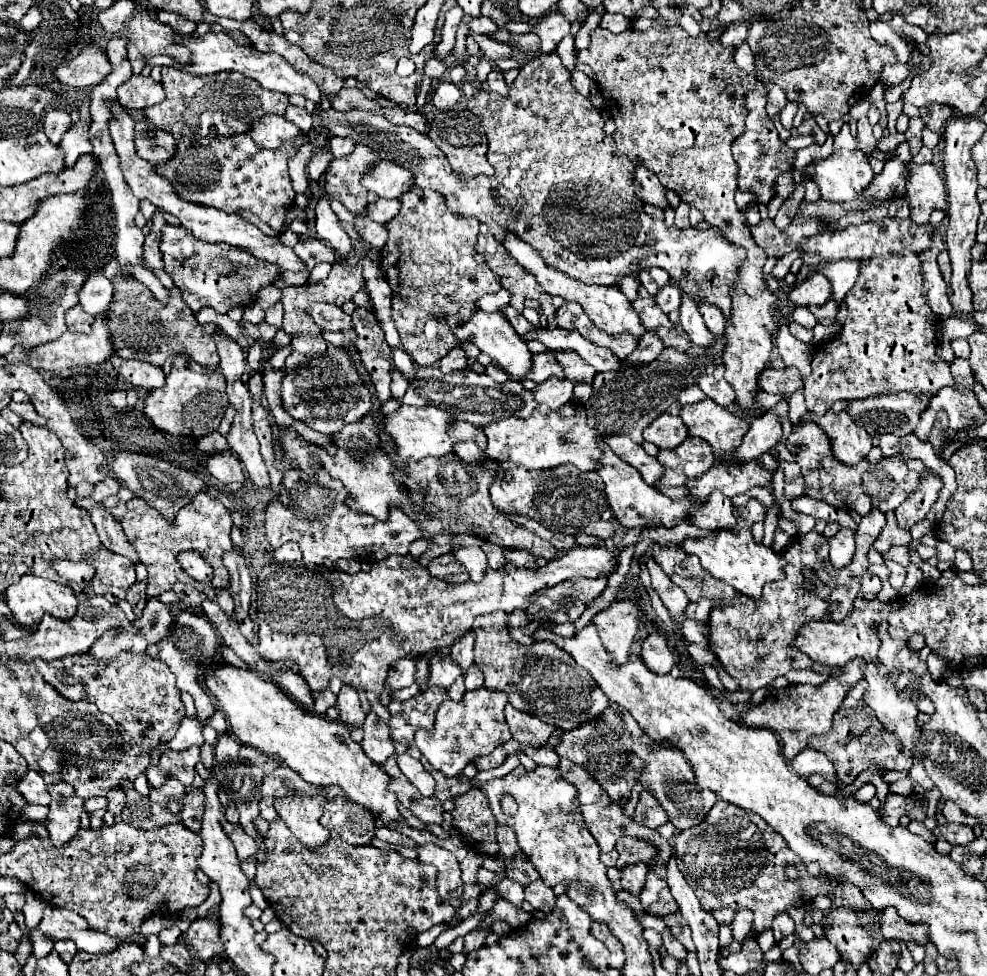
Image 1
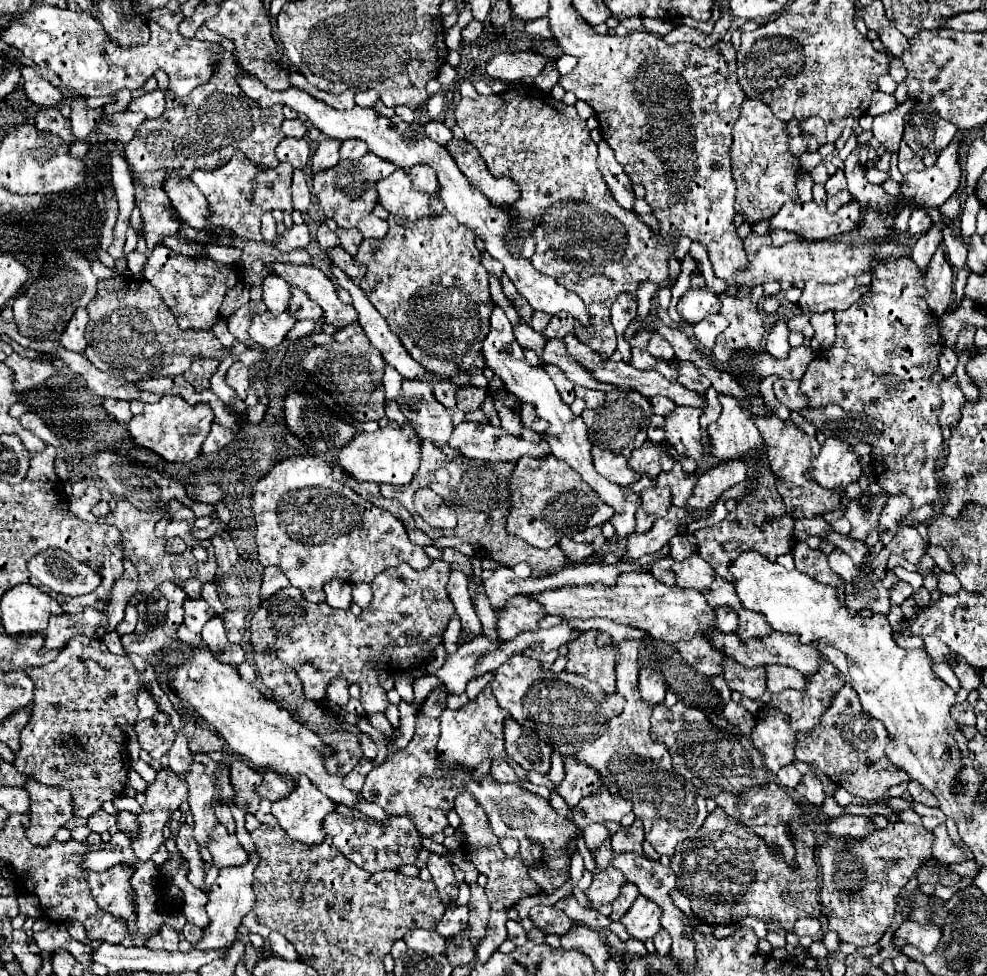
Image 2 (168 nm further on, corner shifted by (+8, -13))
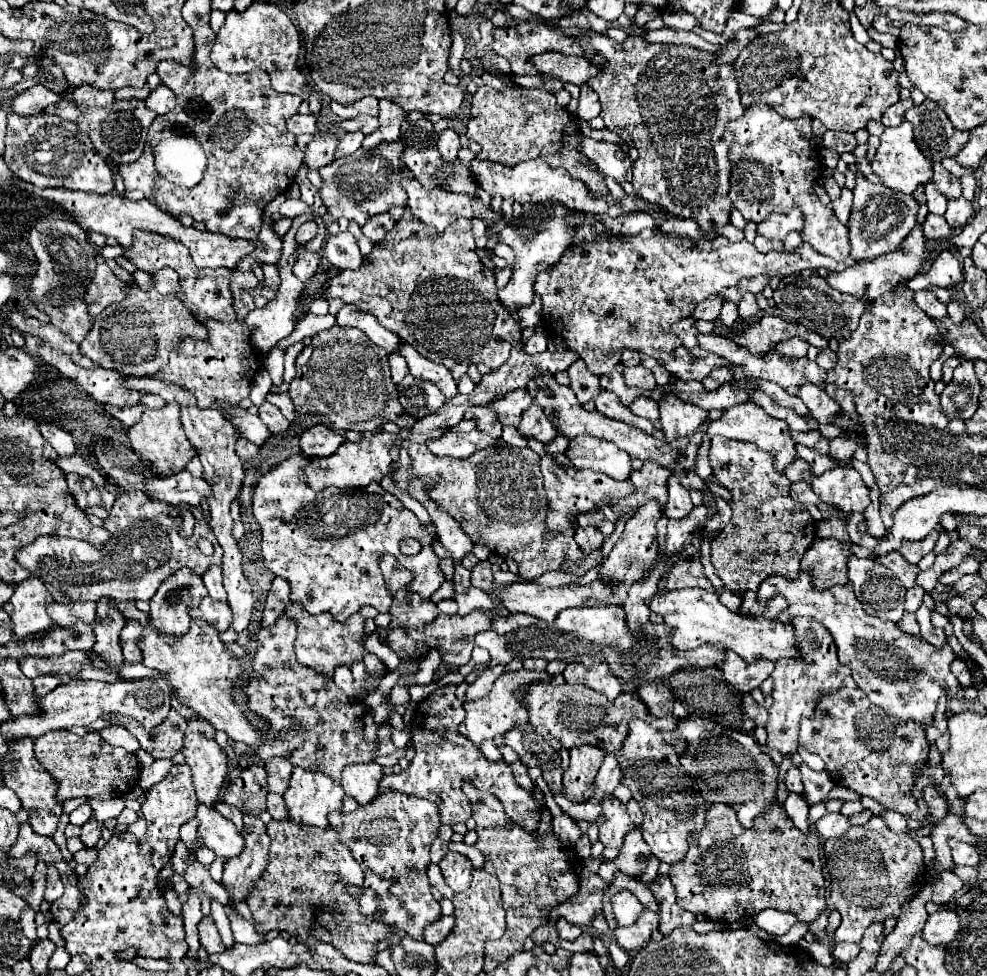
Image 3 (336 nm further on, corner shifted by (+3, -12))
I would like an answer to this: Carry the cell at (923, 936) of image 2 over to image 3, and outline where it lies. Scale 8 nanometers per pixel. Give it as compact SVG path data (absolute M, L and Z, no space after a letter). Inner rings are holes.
M939 910L929 914L923 930L923 938L929 944L949 944L961 930L961 922L953 910Z

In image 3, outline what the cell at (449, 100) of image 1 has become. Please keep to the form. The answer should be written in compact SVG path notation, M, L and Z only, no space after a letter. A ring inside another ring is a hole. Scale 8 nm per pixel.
M445 130L445 132L439 136L439 140L437 140L437 148L439 148L439 152L443 154L443 158L445 158L447 162L457 160L457 152L459 152L459 148L461 148L457 132L455 132L455 130Z

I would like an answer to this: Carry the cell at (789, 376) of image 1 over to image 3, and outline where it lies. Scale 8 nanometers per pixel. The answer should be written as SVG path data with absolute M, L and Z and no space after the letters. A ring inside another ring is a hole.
M803 384L799 388L799 398L813 412L819 424L831 424L841 414L841 406L815 384Z

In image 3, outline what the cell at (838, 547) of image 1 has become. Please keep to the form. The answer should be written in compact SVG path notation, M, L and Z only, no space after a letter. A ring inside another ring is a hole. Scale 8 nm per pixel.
M849 558L849 582L853 584L857 600L877 618L899 622L905 614L907 588L899 578L871 558Z

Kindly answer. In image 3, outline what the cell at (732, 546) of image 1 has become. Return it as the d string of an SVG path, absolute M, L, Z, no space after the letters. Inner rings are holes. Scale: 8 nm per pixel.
M801 572L797 580L773 574L761 582L757 590L759 602L767 602L773 594L783 594L789 602L789 608L781 614L783 624L789 624L795 616L813 616L817 622L821 622L835 638L839 662L851 668L853 680L873 704L881 706L899 720L915 720L929 726L941 696L947 694L951 698L963 698L963 690L949 670L951 662L955 660L955 652L949 644L935 648L921 636L901 632L893 622L869 616L855 598L851 584L837 586L835 598L833 588L819 592L811 586L811 582L813 576L807 572Z

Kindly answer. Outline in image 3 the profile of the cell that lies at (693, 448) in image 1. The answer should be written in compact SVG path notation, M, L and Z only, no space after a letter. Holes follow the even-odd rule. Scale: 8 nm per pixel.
M671 476L669 478L669 502L665 506L665 516L679 520L679 518L685 518L691 510L693 510L693 504L689 498L689 490L681 486L679 478Z

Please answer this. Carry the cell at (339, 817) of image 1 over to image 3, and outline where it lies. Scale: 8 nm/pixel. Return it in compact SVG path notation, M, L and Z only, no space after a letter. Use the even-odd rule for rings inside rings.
M385 790L351 814L331 814L329 824L363 868L365 880L361 887L346 885L347 892L359 902L359 912L371 920L383 920L383 924L399 928L413 938L421 938L423 928L441 918L441 906L431 896L427 878L429 850L441 830L439 808L423 798Z

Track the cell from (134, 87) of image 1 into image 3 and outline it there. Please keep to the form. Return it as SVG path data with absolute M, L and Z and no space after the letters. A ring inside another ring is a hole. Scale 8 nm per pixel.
M159 84L159 86L149 94L149 98L145 100L145 104L147 104L149 110L153 110L153 112L157 112L157 114L167 114L167 112L171 112L171 110L175 108L175 94L173 94L171 88Z

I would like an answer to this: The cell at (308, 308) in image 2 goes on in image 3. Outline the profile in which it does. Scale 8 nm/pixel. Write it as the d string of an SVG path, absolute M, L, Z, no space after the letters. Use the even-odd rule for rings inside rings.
M303 252L297 260L297 264L293 266L293 274L299 278L299 280L309 280L315 270L317 270L317 264L319 264L319 254L315 252Z

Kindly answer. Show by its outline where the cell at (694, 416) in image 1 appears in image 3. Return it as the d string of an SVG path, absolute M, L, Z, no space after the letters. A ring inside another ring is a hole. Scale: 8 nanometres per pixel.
M669 390L663 392L663 396L657 404L659 404L659 412L661 412L661 418L659 418L661 430L667 440L691 436L707 420L707 412L703 408L681 402Z

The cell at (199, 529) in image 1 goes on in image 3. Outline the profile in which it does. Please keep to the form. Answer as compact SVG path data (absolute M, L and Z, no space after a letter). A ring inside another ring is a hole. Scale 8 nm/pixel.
M141 490L119 492L115 504L105 520L105 528L111 532L107 544L95 548L83 540L71 538L51 538L39 536L35 542L15 552L15 560L39 576L45 584L55 586L71 600L91 600L99 602L101 598L109 600L151 600L157 592L157 586L179 568L191 568L197 574L203 574L209 566L221 564L223 550L215 542L215 536L203 518L201 508L189 508L197 518L195 532L191 538L181 538L180 517L169 518L169 504L149 500ZM207 536L215 544L215 554L205 556L197 548L197 540Z

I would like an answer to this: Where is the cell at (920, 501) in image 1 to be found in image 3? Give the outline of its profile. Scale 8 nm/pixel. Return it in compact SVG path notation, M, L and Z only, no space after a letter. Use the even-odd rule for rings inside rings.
M901 284L895 290L897 294L887 292L883 298L877 298L861 316L859 328L853 332L851 340L839 344L839 364L827 372L827 382L853 392L857 412L865 420L867 464L881 466L879 472L873 470L881 492L897 484L915 484L919 480L919 470L883 450L875 418L899 418L921 426L935 426L937 430L945 430L949 422L933 390L933 380L929 378L931 364L943 352L943 344L933 344L929 340L929 336L937 334L935 322L913 302L913 292L907 286Z

